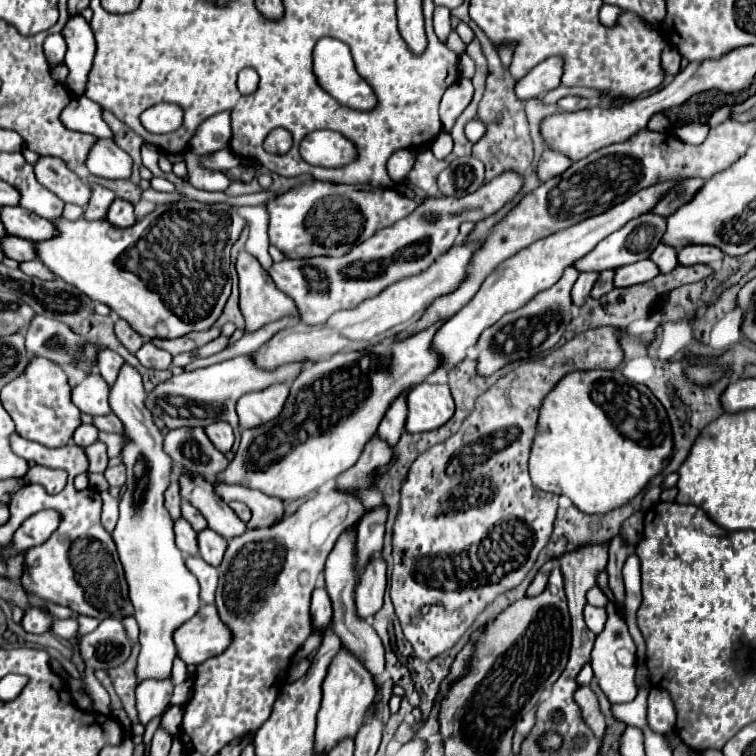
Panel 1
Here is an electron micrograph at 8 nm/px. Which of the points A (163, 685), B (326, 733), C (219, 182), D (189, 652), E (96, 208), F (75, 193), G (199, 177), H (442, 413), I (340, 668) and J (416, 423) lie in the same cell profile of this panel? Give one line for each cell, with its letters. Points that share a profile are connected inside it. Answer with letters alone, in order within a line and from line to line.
A
B I
C G
D
E
F
H J

